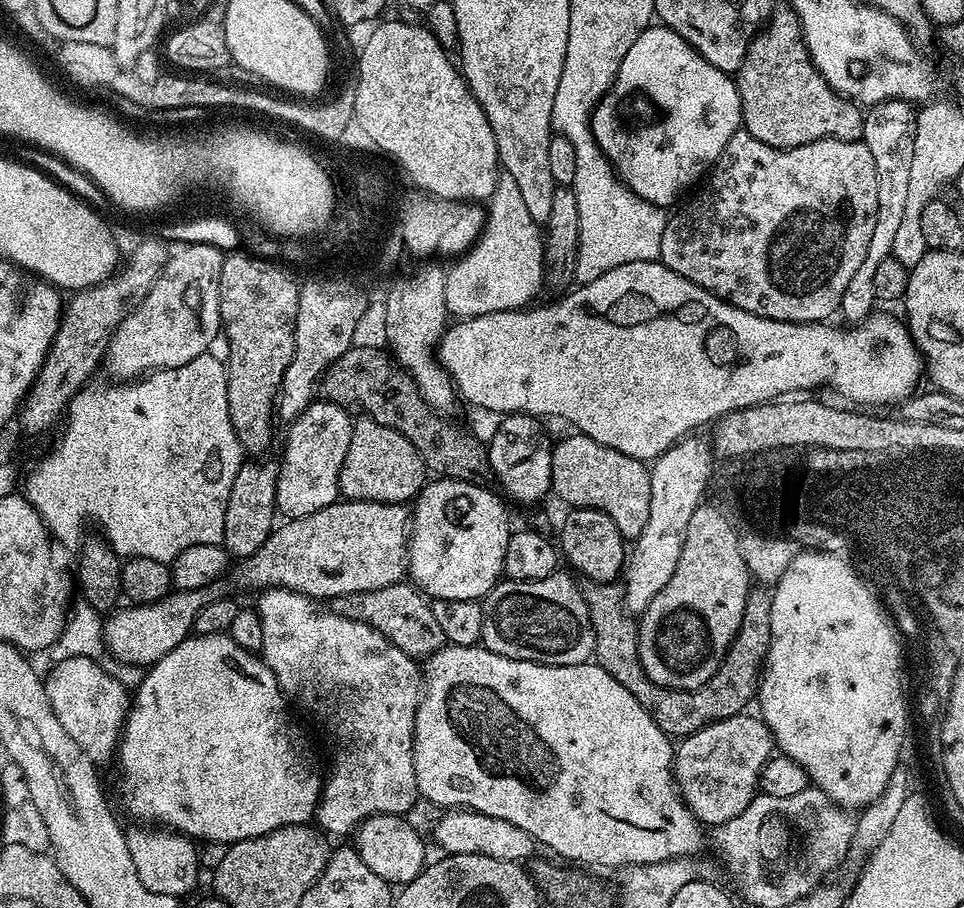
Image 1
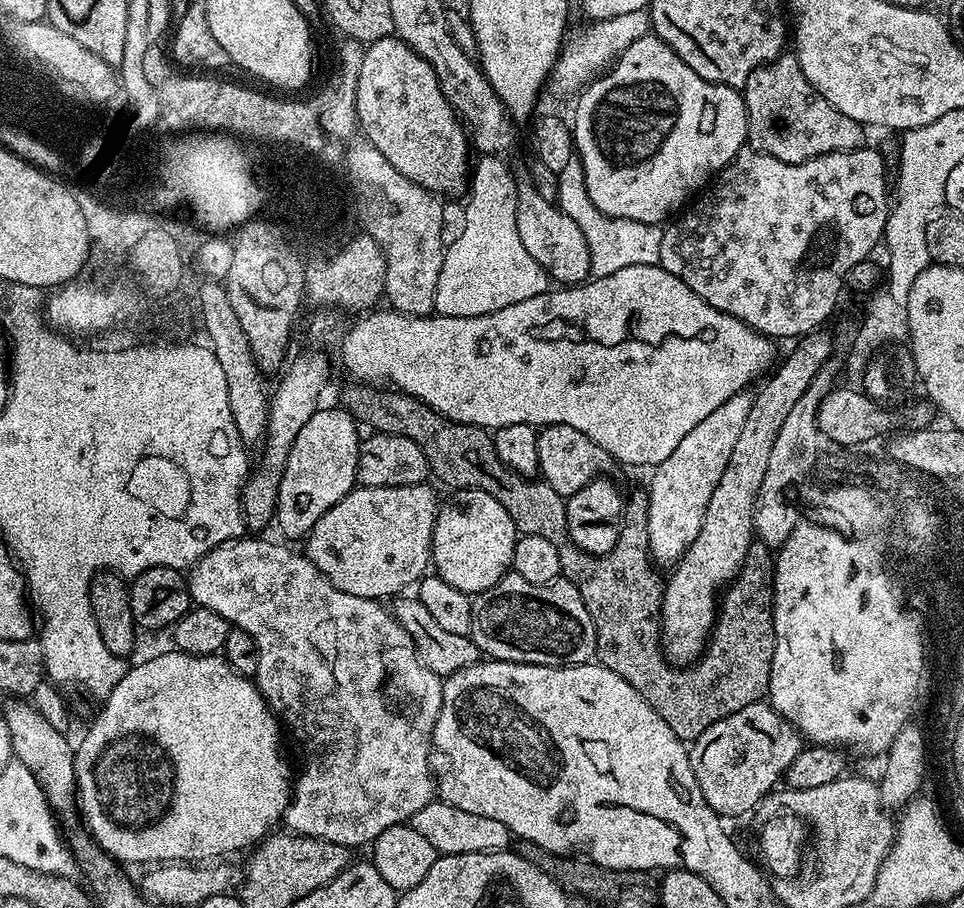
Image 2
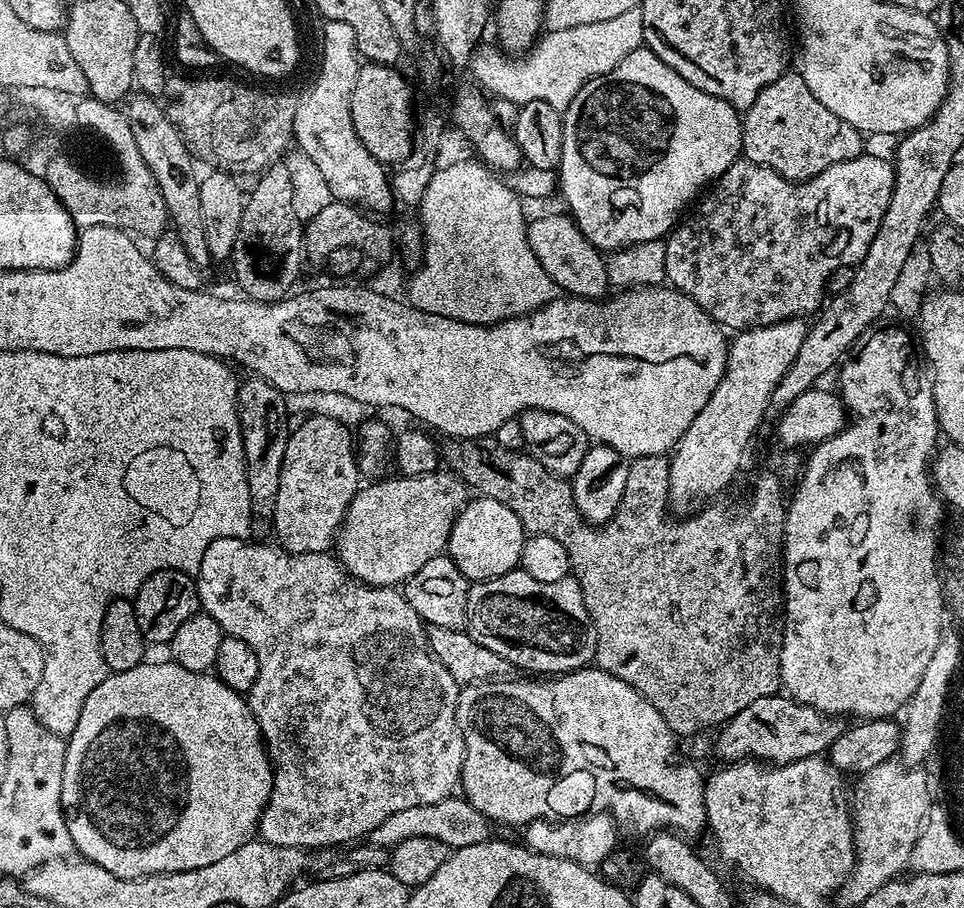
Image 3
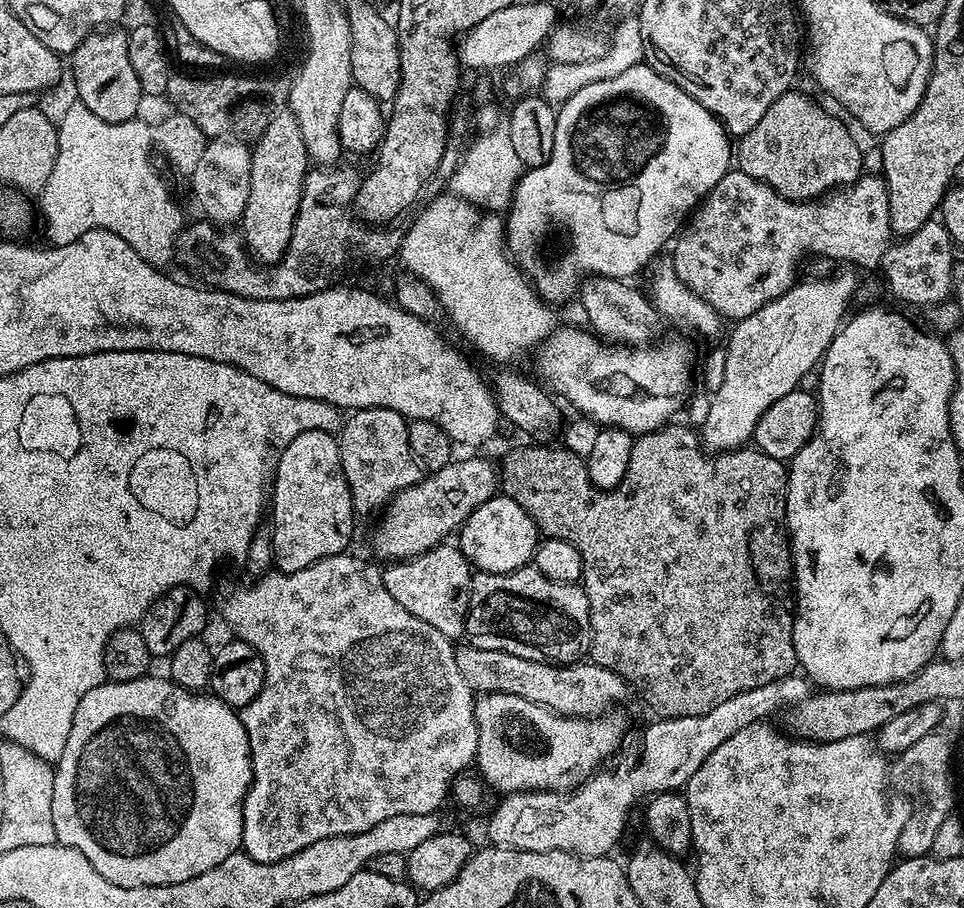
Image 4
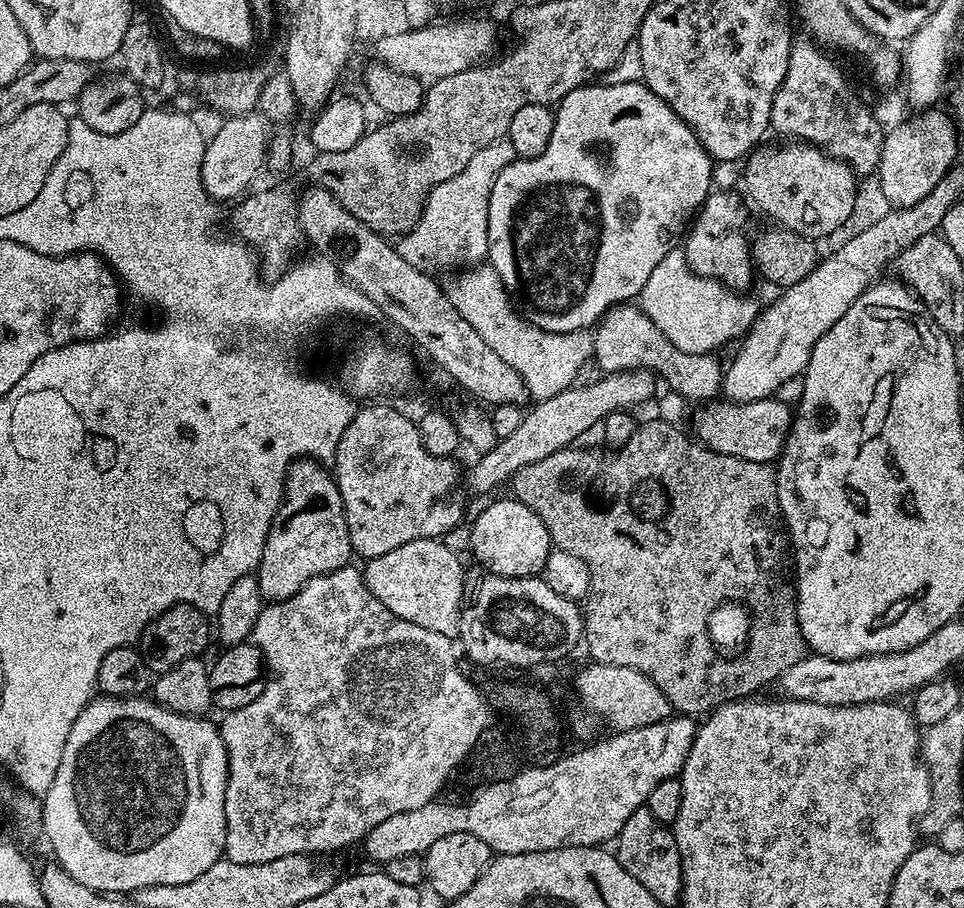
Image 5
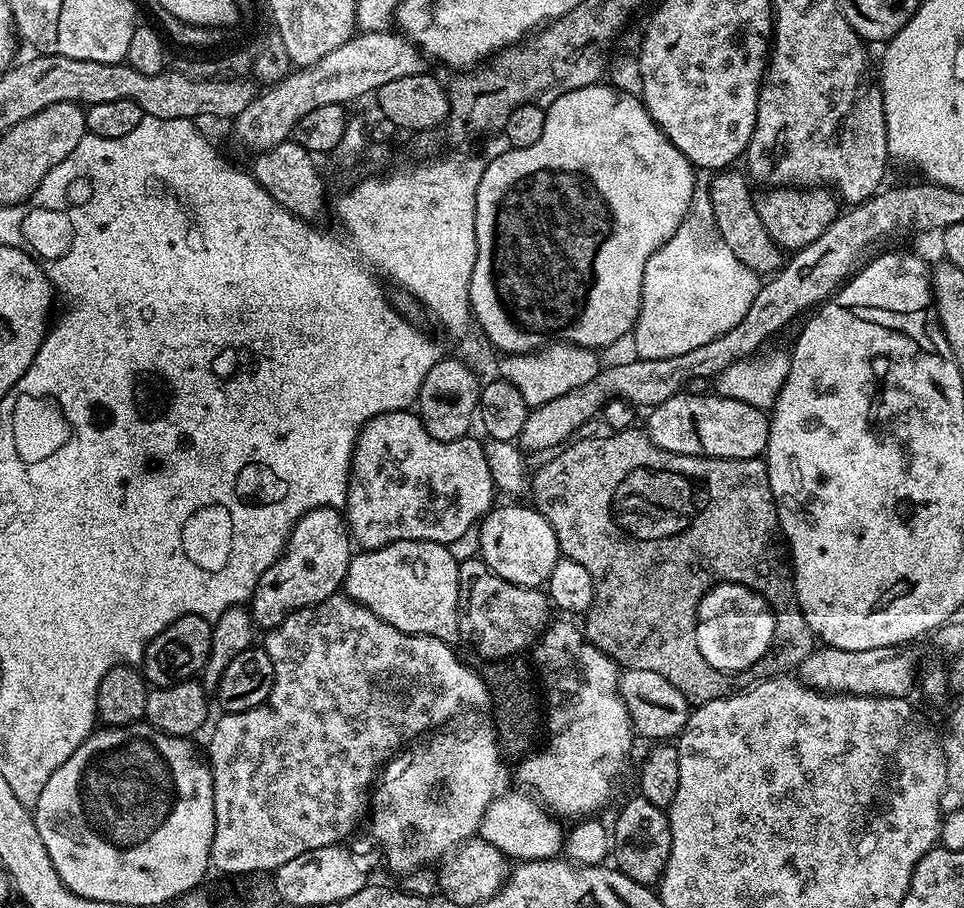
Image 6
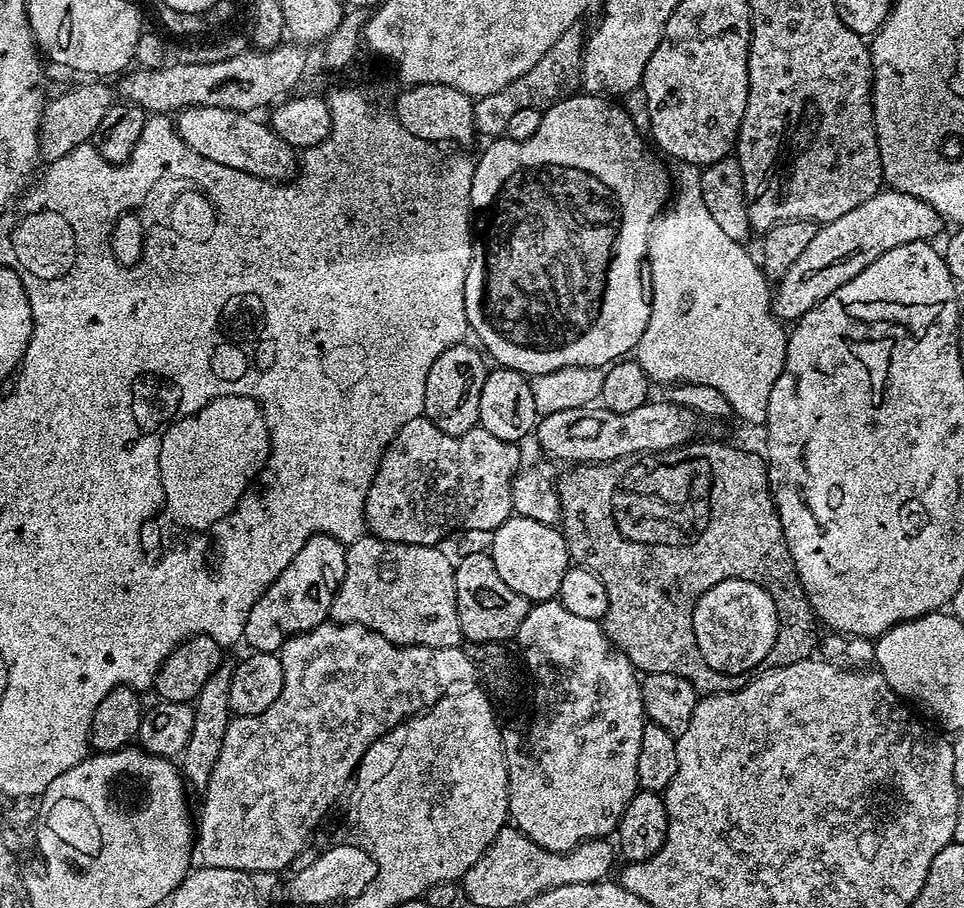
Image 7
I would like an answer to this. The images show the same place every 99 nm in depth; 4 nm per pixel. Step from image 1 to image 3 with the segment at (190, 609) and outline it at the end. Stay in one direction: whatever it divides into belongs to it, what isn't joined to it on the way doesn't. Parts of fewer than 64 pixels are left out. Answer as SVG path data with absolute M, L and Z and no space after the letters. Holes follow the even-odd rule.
M447 470L421 476L396 474L369 484L357 492L340 525L338 559L351 576L370 588L403 586L430 558L447 549L450 530L470 499L470 489Z

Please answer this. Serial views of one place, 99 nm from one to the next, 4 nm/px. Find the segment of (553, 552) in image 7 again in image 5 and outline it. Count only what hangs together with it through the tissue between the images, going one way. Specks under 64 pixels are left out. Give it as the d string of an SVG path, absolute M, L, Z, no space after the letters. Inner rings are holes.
M507 498L488 504L476 516L472 524L472 556L481 564L485 573L494 576L535 576L543 573L546 558L552 553L552 539L538 514L521 500Z

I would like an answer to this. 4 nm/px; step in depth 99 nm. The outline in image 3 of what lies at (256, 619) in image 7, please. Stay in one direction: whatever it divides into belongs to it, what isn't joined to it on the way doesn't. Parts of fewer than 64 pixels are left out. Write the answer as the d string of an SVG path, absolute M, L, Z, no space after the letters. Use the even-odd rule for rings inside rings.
M312 416L297 428L295 425L288 433L282 482L278 482L278 502L274 506L272 527L279 547L295 556L328 552L331 544L333 547L337 543L340 525L361 487L351 427L332 416Z

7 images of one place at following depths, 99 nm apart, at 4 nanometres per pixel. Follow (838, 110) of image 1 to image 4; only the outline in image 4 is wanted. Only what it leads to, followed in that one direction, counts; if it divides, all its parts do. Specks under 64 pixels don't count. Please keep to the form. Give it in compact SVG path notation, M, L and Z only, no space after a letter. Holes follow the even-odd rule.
M797 90L781 94L762 114L758 126L739 137L734 160L739 171L773 188L788 200L814 200L837 188L855 184L866 168L866 156L840 120L823 112Z

